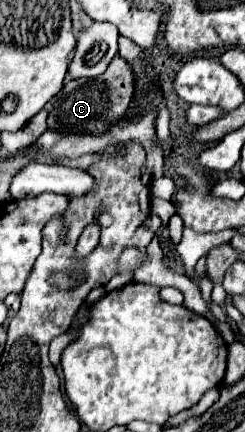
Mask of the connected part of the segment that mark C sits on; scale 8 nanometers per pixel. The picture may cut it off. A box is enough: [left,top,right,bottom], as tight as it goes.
[48,57,134,135]

